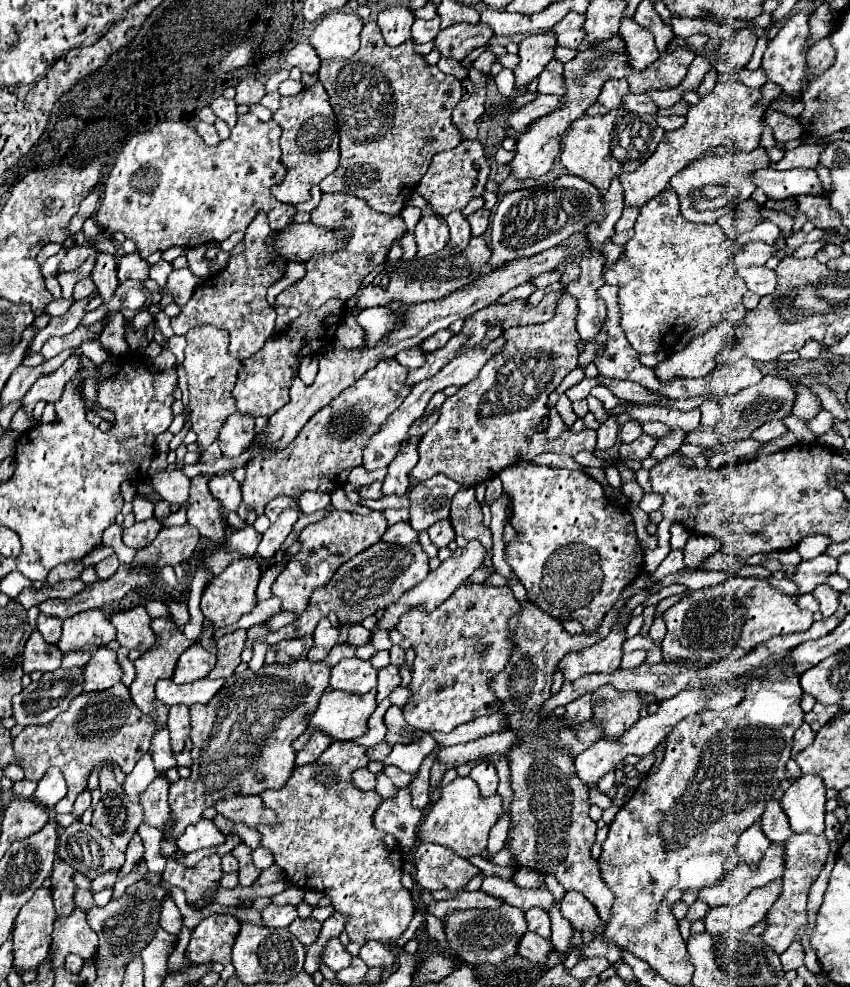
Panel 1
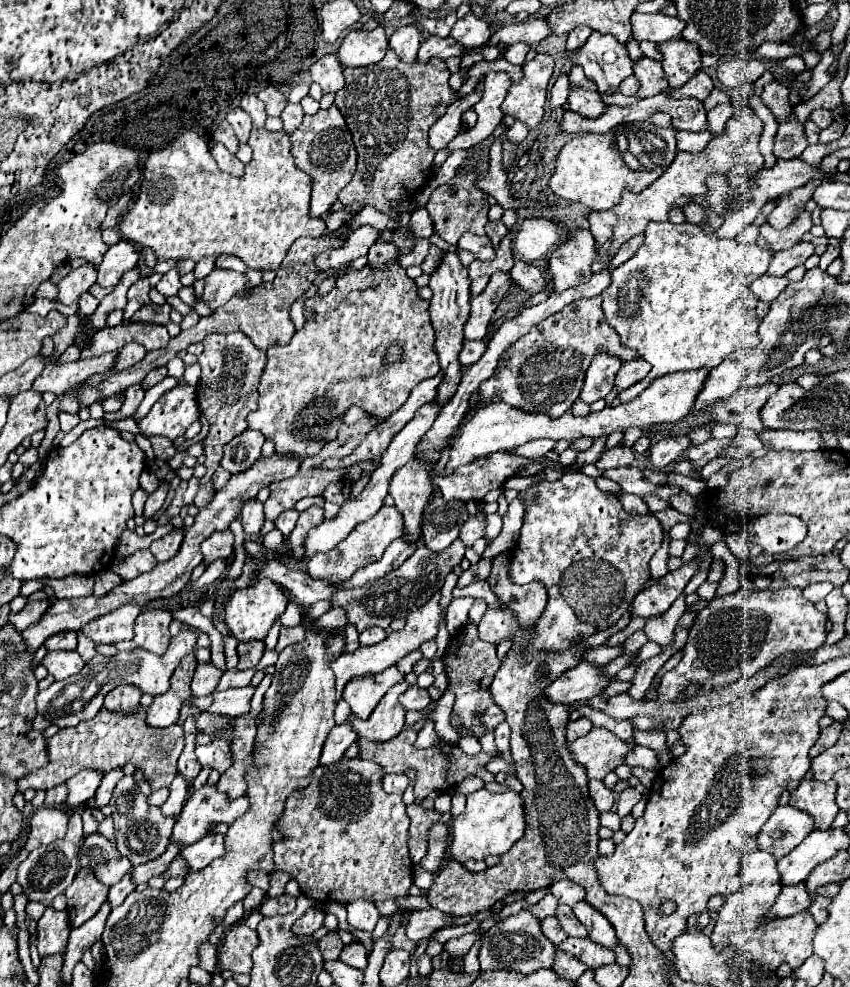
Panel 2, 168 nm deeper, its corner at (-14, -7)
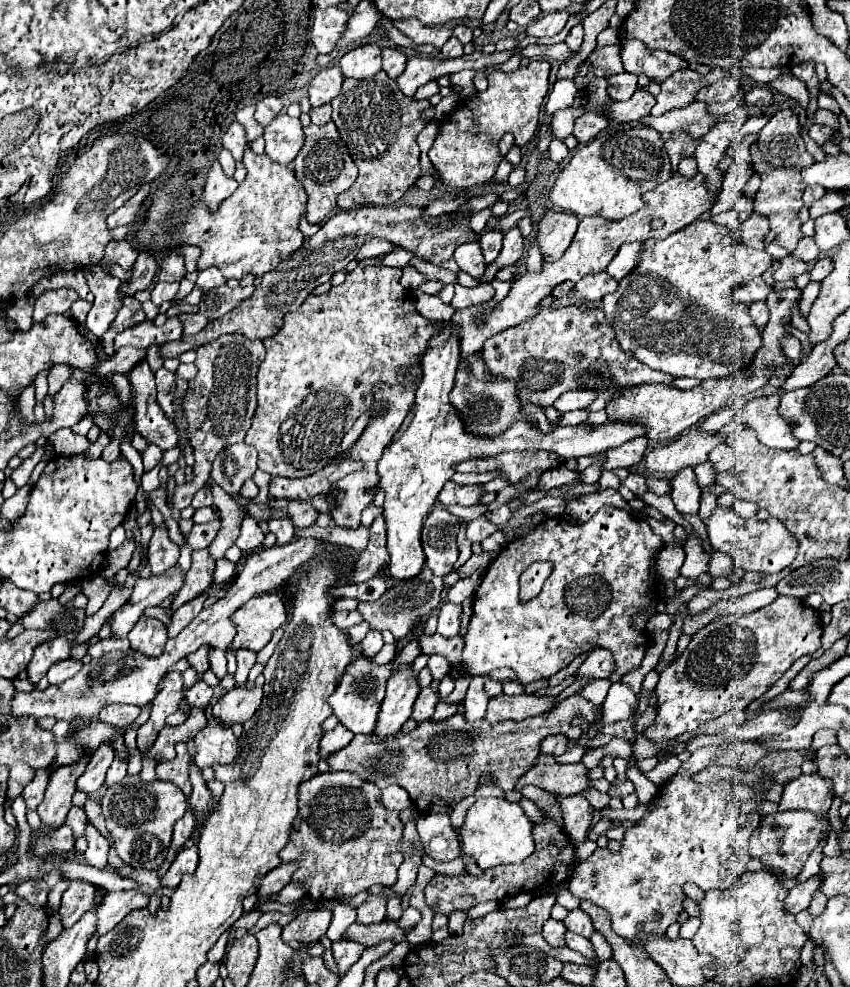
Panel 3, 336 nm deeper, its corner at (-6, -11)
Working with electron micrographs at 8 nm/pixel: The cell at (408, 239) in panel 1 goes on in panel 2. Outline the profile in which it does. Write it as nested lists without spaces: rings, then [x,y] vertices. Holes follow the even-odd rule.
[[[430,245],[430,253],[428,253],[428,257],[426,257],[426,261],[422,263],[422,269],[424,269],[424,273],[434,273],[436,269],[438,269],[438,265],[440,265],[440,259],[442,259],[442,249],[438,249],[436,245]]]

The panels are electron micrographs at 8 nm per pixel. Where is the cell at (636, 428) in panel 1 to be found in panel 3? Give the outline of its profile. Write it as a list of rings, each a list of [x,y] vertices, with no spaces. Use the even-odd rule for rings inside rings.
[[[636,437],[636,439],[626,441],[626,443],[620,445],[620,447],[610,449],[610,451],[606,453],[608,459],[606,459],[606,463],[602,466],[602,471],[636,465],[636,463],[644,457],[646,447],[648,447],[648,439],[646,439],[646,437]]]

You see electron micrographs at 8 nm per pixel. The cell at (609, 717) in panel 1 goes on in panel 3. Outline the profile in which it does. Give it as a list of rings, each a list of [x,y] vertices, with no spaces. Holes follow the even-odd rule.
[[[538,755],[534,767],[520,777],[516,791],[520,791],[528,783],[558,797],[568,797],[582,793],[590,785],[590,779],[588,767],[584,767],[582,761],[556,763],[554,755]]]

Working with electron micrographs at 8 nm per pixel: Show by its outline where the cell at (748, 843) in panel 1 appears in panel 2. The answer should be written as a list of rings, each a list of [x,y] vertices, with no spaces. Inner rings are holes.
[[[754,851],[746,859],[746,865],[742,867],[740,879],[742,879],[742,887],[736,893],[728,895],[724,899],[722,909],[718,911],[716,925],[710,933],[710,941],[714,949],[724,951],[726,947],[730,947],[736,953],[750,955],[750,961],[756,967],[768,971],[776,971],[782,963],[788,963],[792,969],[798,969],[812,955],[812,939],[818,923],[814,923],[808,911],[802,911],[799,916],[794,917],[766,919],[770,907],[774,905],[776,897],[782,891],[776,859],[770,857],[770,853]]]

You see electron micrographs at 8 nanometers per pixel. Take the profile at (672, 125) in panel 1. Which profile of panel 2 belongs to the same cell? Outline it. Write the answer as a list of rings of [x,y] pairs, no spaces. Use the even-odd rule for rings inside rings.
[[[676,133],[676,141],[678,141],[678,151],[688,151],[688,153],[698,153],[704,151],[706,145],[710,143],[710,133]]]

